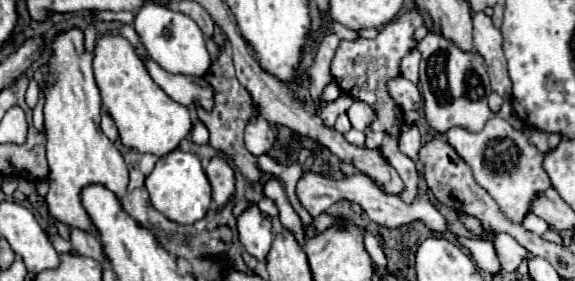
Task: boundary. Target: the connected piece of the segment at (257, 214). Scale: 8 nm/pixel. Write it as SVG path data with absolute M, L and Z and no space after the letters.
M250 205L238 215L238 235L244 249L258 261L264 261L272 241L272 225L256 205Z

